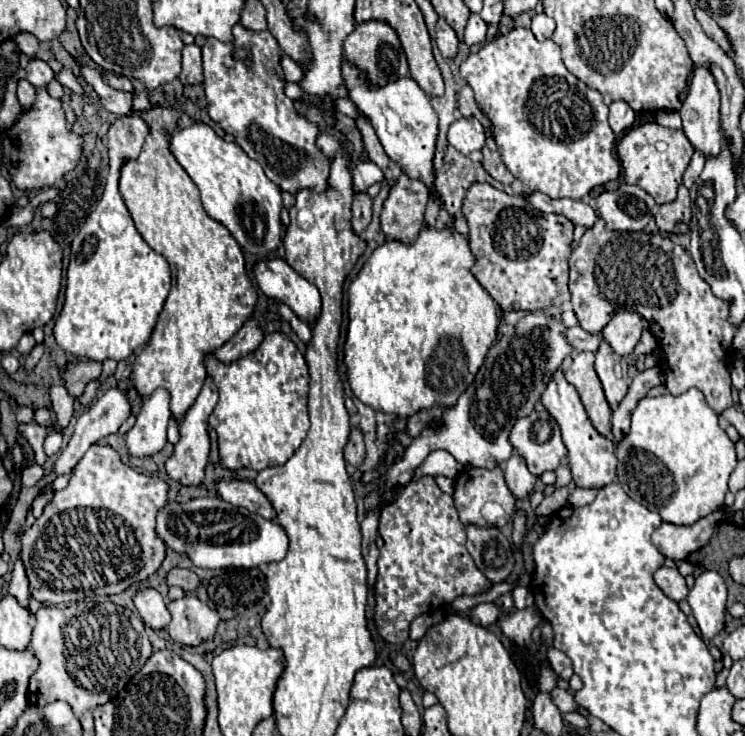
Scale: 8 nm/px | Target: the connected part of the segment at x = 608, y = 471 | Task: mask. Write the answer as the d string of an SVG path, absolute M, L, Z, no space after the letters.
M562 370L554 374L554 380L548 382L546 392L542 396L542 404L550 412L550 416L560 424L562 428L562 440L568 448L568 464L572 470L572 478L580 488L602 488L608 486L616 480L616 452L614 452L614 442L608 440L606 436L598 434L596 428L592 426L580 396L572 384L564 380Z

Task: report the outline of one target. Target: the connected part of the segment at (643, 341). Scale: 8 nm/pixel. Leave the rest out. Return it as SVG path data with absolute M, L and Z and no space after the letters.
M648 328L644 329L640 341L633 350L632 356L634 360L640 355L651 354L658 346L657 339L654 338Z

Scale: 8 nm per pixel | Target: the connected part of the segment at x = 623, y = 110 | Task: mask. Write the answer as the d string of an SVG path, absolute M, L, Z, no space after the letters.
M618 100L618 102L612 102L610 104L610 116L608 116L608 122L610 122L610 128L616 132L616 136L622 136L626 130L632 128L636 116L632 112L632 108Z

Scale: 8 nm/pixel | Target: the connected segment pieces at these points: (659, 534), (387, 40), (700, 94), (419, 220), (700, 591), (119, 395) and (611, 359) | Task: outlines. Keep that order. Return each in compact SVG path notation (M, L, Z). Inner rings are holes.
M716 510L712 516L706 516L704 520L698 520L692 526L676 526L664 522L652 534L652 542L666 558L680 562L686 560L688 554L700 550L710 540L714 526L719 520L722 520L722 512Z
M368 20L358 24L354 32L348 34L344 40L344 58L360 66L362 70L366 70L368 78L376 84L386 84L388 80L396 80L408 74L408 62L406 62L406 54L402 50L400 38L396 30L382 20Z
M696 66L692 72L692 80L688 86L688 96L680 108L680 116L684 122L684 134L692 142L692 146L706 156L720 152L722 132L720 132L720 90L708 66Z
M402 172L384 202L380 216L384 234L402 242L416 240L420 228L424 226L424 208L428 198L430 188L422 180L414 180Z
M702 572L690 594L688 604L698 622L704 640L714 638L724 628L726 614L726 584L718 572Z
M118 388L106 390L106 392L98 398L98 402L96 402L88 412L84 412L84 414L78 418L78 424L76 424L76 428L74 428L74 434L72 434L72 438L70 438L66 450L64 450L64 452L60 454L60 458L56 460L54 470L56 470L58 474L64 474L64 472L68 472L70 468L74 468L74 466L80 462L80 458L86 454L88 446L92 446L92 444L100 442L102 438L108 438L110 434L118 432L118 428L122 426L122 422L124 422L128 416L130 416L128 396L126 396L124 392L120 392Z
M604 340L596 352L596 374L604 386L610 408L616 408L628 392L628 362L612 352L610 344Z

